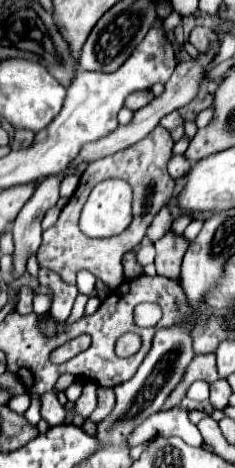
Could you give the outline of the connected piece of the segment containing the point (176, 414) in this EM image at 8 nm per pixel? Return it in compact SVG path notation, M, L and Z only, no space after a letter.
M171 408L165 412L157 412L147 418L129 438L131 446L137 446L153 436L179 436L189 446L201 446L203 436L195 424L189 422L185 408Z

